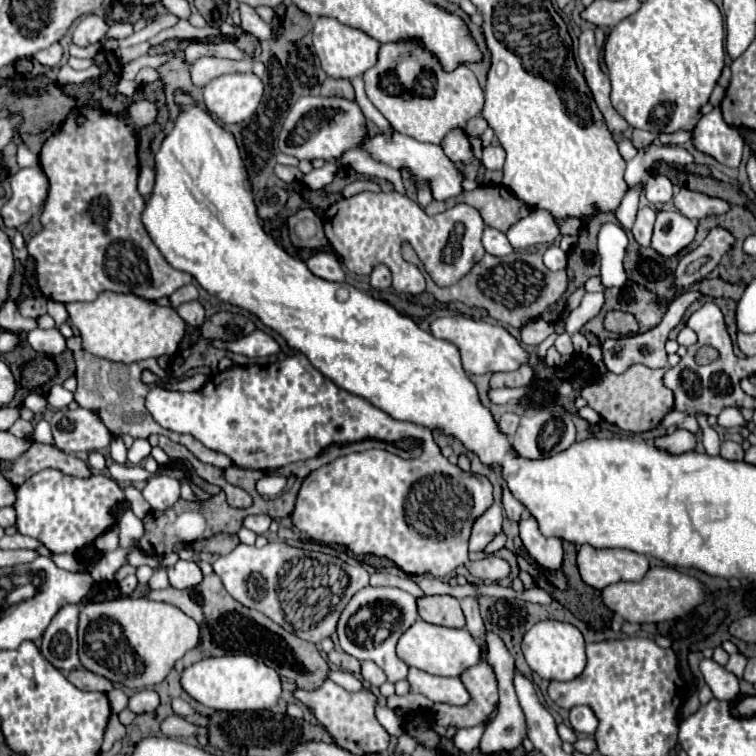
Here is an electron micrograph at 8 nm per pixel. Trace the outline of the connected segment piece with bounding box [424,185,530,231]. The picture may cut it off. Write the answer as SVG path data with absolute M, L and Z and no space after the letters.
M482 185L472 191L462 191L458 197L446 201L432 201L424 211L436 215L456 203L468 203L476 207L486 225L508 231L514 223L530 213L530 207L524 201L518 201L504 185Z

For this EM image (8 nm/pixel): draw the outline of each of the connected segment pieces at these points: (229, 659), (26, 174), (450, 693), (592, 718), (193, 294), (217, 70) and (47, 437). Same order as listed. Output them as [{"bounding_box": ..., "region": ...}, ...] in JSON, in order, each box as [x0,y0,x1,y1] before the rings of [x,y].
[{"bounding_box":[182,653,282,713],"region":[[[244,653],[210,657],[200,663],[194,663],[192,667],[184,669],[182,687],[198,703],[228,713],[269,710],[278,703],[282,693],[278,673],[264,662],[256,661],[253,655]]]},{"bounding_box":[2,167,48,227],"region":[[[42,167],[20,169],[10,177],[12,197],[2,207],[2,217],[8,227],[20,227],[28,223],[32,215],[40,211],[48,195],[48,177]]]},{"bounding_box":[406,667,468,705],"region":[[[412,667],[406,679],[414,693],[422,693],[434,703],[452,703],[452,705],[468,703],[468,691],[456,677],[438,677]]]},{"bounding_box":[570,707,598,735],"region":[[[574,707],[570,711],[570,725],[576,733],[594,735],[598,729],[598,719],[590,707]]]},{"bounding_box":[170,285,198,309],"region":[[[184,285],[184,287],[180,287],[178,291],[174,291],[170,295],[170,307],[178,309],[182,303],[196,301],[196,299],[198,299],[198,289],[194,285]]]},{"bounding_box":[190,57,254,87],"region":[[[202,57],[190,67],[192,83],[196,87],[204,87],[212,79],[216,79],[220,75],[226,75],[226,73],[250,73],[252,71],[252,63],[254,63],[254,59],[250,59],[250,57],[248,59],[240,59],[240,61]]]},{"bounding_box":[34,419,56,447],"region":[[[44,419],[36,425],[36,429],[34,429],[34,439],[36,439],[38,443],[46,443],[46,445],[56,447],[54,437],[52,437],[52,429],[50,429],[50,423],[44,421]]]}]

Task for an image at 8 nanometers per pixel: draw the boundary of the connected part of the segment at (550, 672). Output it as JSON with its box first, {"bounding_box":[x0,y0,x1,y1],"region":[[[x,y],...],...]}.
{"bounding_box":[522,621,586,681],"region":[[[538,621],[522,639],[522,653],[526,663],[534,673],[538,673],[542,679],[548,681],[572,681],[580,671],[584,671],[586,663],[586,649],[584,649],[584,637],[582,633],[562,621]]]}

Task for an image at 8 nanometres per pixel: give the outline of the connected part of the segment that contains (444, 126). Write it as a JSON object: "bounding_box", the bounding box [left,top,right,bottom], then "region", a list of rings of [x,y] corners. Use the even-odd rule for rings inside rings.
{"bounding_box":[362,39,484,145],"region":[[[414,39],[382,43],[376,65],[362,77],[368,99],[390,121],[390,125],[398,133],[424,143],[438,145],[450,129],[464,127],[466,119],[478,115],[484,105],[484,91],[464,63],[460,63],[454,71],[444,71],[436,55]],[[408,47],[412,47],[412,51],[408,51]],[[384,79],[388,81],[386,85],[382,83]]]}

